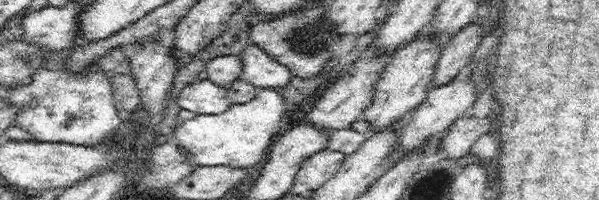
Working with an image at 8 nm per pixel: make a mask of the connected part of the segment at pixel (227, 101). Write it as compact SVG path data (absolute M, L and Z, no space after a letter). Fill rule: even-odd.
M205 79L200 83L186 85L174 102L178 109L187 109L196 114L217 115L227 111L234 103L227 88Z

